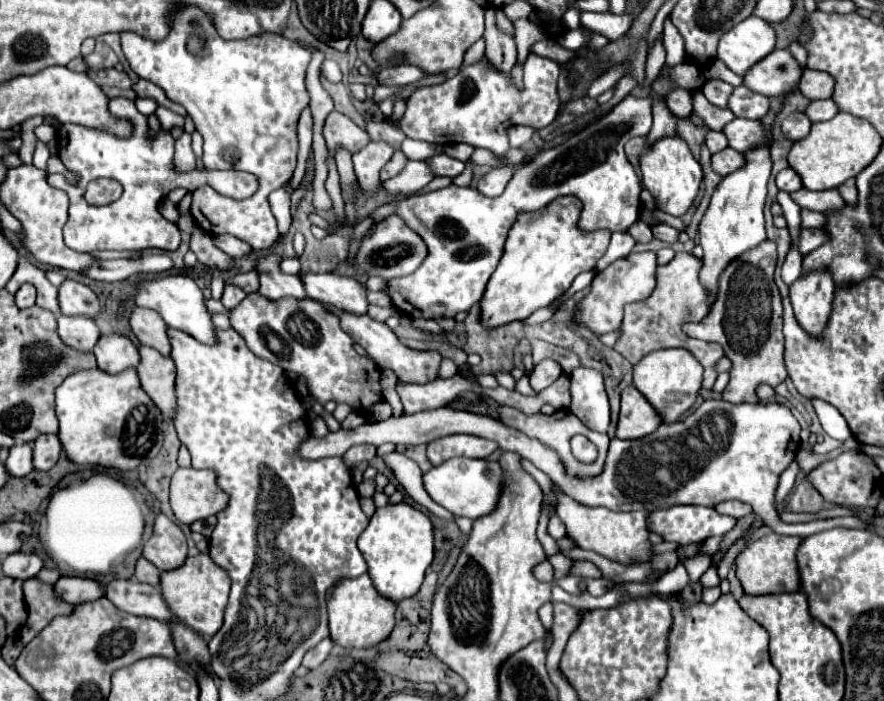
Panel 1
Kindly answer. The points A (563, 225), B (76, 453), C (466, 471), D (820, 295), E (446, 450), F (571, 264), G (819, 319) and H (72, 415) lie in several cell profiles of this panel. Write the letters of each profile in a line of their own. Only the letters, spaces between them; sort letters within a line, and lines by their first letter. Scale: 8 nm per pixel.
A F
B H
C
D G
E

